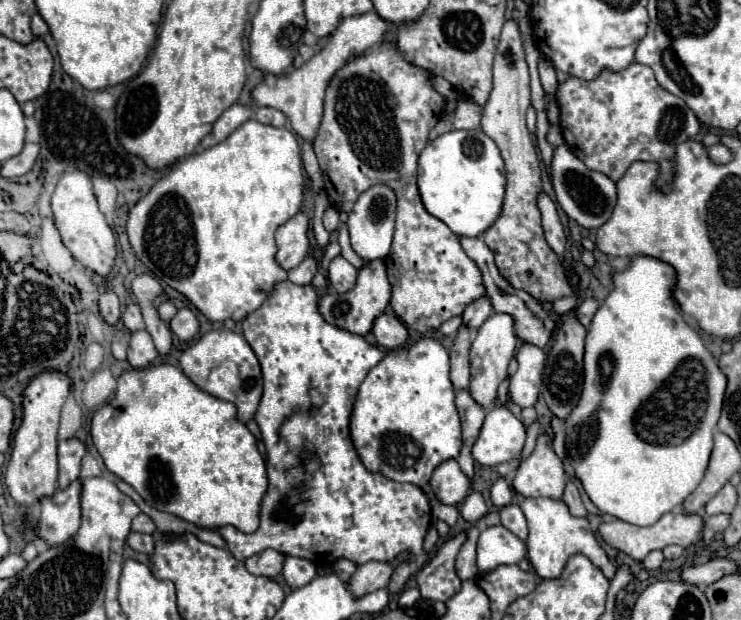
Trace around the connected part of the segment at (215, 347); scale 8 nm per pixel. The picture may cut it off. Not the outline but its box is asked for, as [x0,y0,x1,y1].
[180,330,262,424]

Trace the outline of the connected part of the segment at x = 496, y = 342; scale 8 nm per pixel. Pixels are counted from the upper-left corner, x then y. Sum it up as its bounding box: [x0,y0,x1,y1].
[470,314,516,408]

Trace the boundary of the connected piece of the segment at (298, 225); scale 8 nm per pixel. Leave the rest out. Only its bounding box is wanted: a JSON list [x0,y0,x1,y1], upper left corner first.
[276,212,310,270]

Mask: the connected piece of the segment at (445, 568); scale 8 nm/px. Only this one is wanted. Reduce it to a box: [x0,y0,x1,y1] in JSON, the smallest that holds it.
[416,534,466,602]

